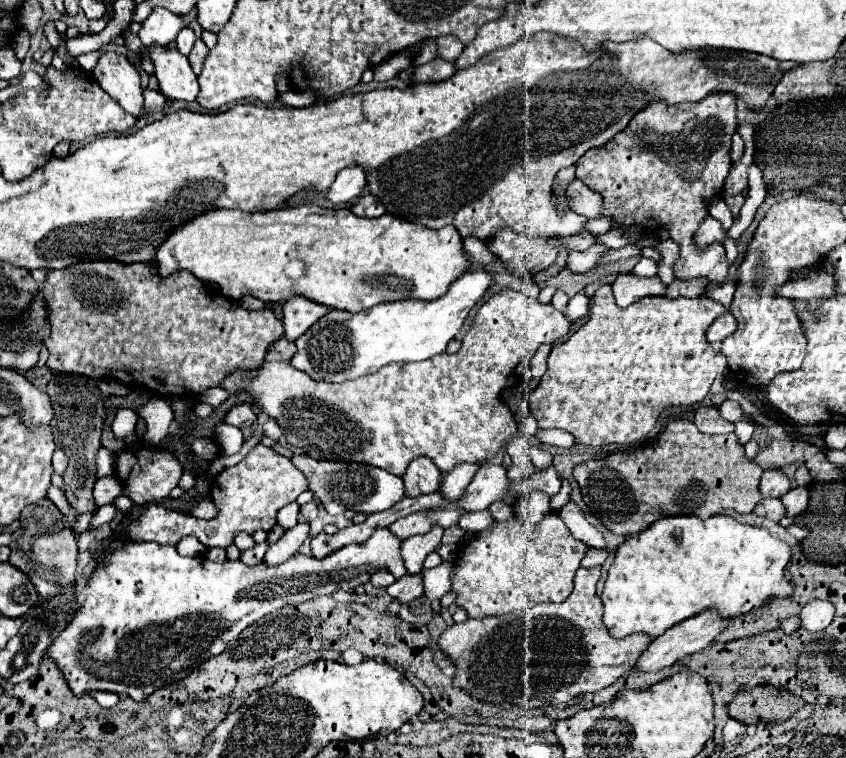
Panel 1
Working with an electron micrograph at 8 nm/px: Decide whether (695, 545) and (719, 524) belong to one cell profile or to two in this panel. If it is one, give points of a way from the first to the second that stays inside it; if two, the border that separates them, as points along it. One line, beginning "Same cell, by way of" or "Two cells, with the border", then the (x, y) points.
Same cell, by way of (716, 536)

